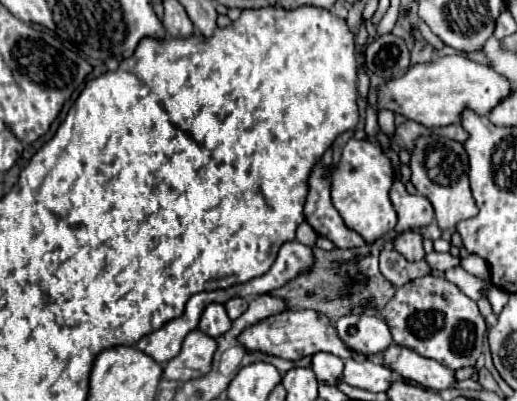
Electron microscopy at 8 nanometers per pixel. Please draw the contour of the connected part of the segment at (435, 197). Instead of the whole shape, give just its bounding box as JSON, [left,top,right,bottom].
[411,134,479,230]

